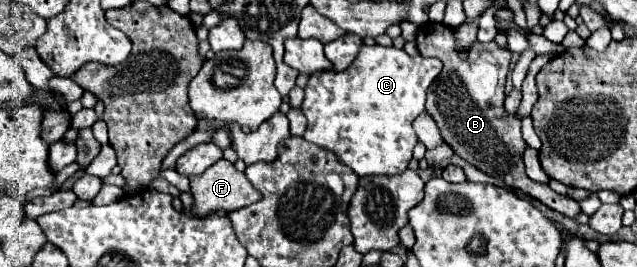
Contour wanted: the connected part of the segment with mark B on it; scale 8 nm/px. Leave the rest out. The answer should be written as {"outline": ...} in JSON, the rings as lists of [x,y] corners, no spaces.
{"outline":[[[443,23],[419,25],[415,43],[423,57],[437,57],[443,61],[441,75],[431,83],[427,91],[425,111],[437,121],[445,143],[449,143],[459,157],[463,157],[483,173],[503,179],[509,187],[517,187],[523,193],[539,199],[547,207],[571,219],[577,219],[577,215],[581,215],[581,207],[575,199],[555,193],[549,185],[539,185],[539,181],[531,181],[525,173],[525,141],[521,137],[521,121],[517,115],[507,115],[503,109],[505,77],[509,71],[511,51],[507,47],[499,47],[495,41],[475,41],[467,49],[465,57],[459,57],[455,33]]]}

